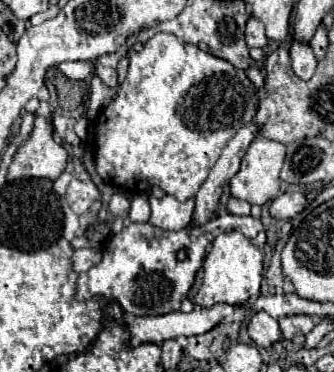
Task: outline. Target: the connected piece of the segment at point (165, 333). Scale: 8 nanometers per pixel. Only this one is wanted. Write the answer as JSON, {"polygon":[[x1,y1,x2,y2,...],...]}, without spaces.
{"polygon":[[214,305,210,309,206,307,194,307,192,313,166,313,160,317,136,317,130,321,130,345,136,347,140,343,162,343,166,339,174,337,190,337,210,331,218,321,234,311,232,305]]}

